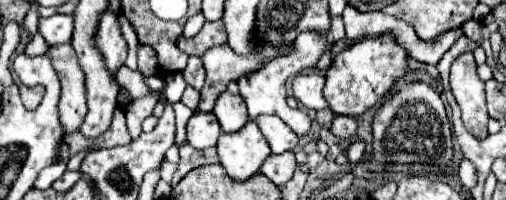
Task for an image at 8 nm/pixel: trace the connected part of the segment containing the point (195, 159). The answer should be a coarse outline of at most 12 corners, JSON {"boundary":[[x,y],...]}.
{"boundary":[[190,143],[180,147],[180,163],[172,183],[200,165],[218,163],[212,149],[198,151]]}

